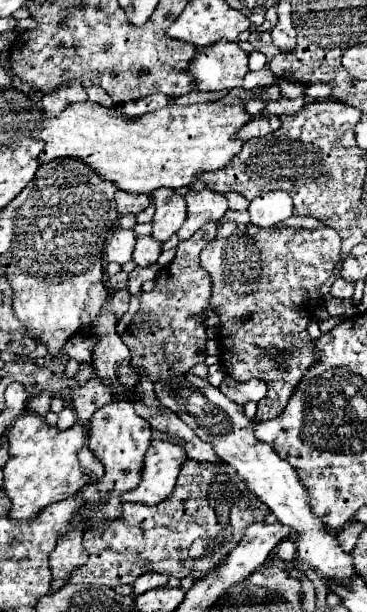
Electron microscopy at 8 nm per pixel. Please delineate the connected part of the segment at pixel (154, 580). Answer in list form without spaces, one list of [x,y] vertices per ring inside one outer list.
[[[147,572],[147,574],[139,576],[139,580],[133,584],[135,596],[139,596],[139,594],[151,590],[151,588],[163,586],[163,584],[167,584],[167,582],[169,582],[169,576],[163,576],[163,574],[159,574],[159,572]]]

